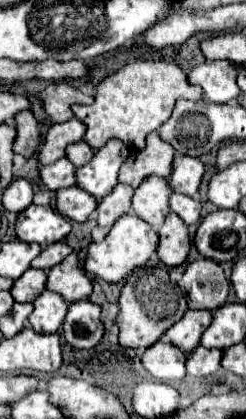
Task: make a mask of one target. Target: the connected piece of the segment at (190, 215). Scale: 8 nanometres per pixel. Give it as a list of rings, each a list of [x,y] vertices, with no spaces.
[[[170,194],[170,210],[178,214],[186,224],[194,224],[200,216],[200,202],[190,196]]]

